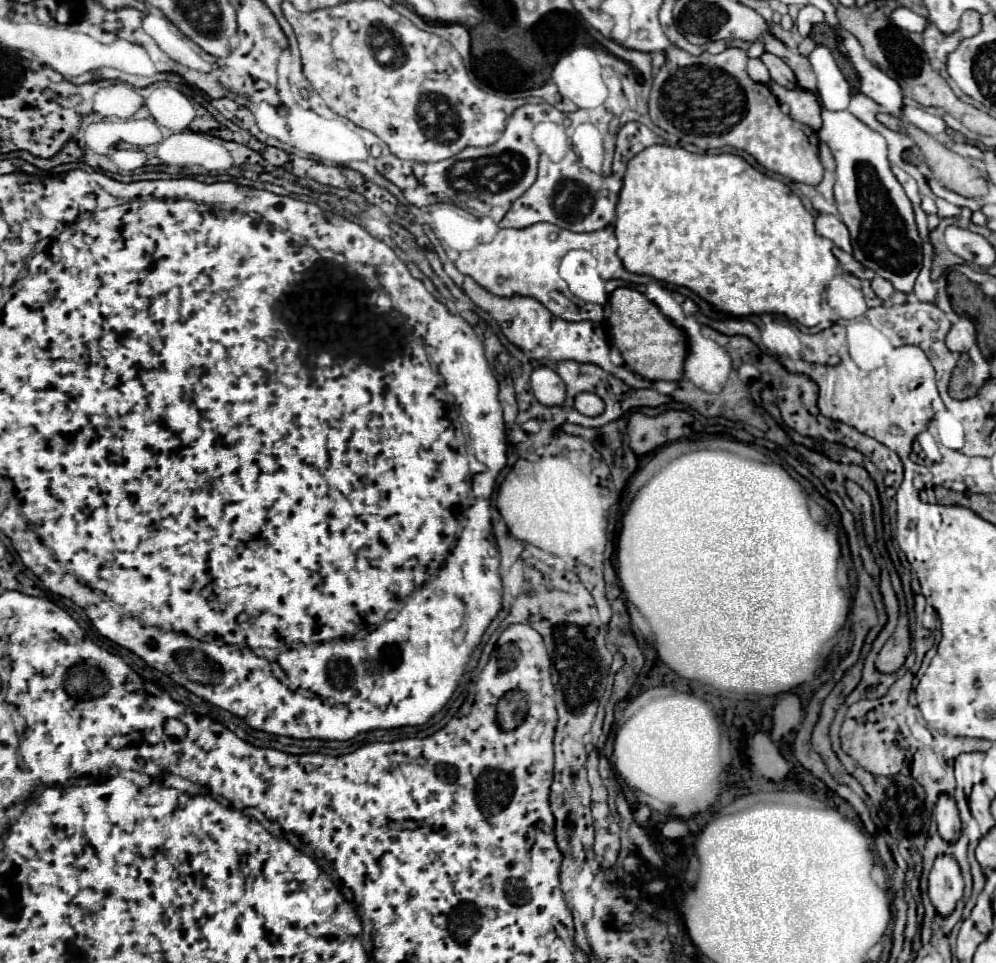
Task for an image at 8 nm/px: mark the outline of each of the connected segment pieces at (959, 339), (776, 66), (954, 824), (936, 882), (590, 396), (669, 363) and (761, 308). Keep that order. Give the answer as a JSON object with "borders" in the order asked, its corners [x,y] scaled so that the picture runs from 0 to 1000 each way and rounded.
{"borders":[[[[965,329],[951,348],[951,360],[957,367],[971,367],[979,356],[979,337],[975,331]]],[[[766,55],[764,57],[764,63],[768,65],[768,70],[772,72],[774,76],[774,82],[786,90],[798,90],[798,80],[796,80],[796,74],[790,70],[790,65],[786,65],[784,59],[776,57],[776,55]]],[[[945,823],[941,838],[939,838],[939,850],[943,857],[943,865],[947,871],[951,873],[961,873],[965,867],[965,850],[963,850],[963,842],[959,832],[951,826]]],[[[943,888],[933,907],[933,931],[941,948],[951,952],[967,931],[967,911],[957,888]]],[[[581,408],[577,412],[577,425],[585,431],[591,431],[591,433],[599,433],[605,429],[607,425],[607,418],[605,414],[601,414],[601,410],[597,408]]],[[[621,298],[611,306],[613,327],[609,329],[609,342],[615,358],[623,364],[628,381],[652,396],[682,396],[686,391],[686,373],[690,369],[690,350],[664,323],[642,302]]],[[[658,151],[658,153],[650,153],[650,157],[644,157],[638,165],[634,165],[634,169],[630,169],[626,194],[621,198],[619,229],[617,229],[617,246],[621,250],[619,265],[623,267],[623,271],[632,283],[652,286],[652,288],[658,288],[658,290],[668,292],[668,294],[690,298],[696,304],[700,304],[706,313],[710,313],[718,323],[726,323],[734,329],[778,325],[778,327],[790,327],[792,331],[796,331],[808,340],[818,340],[824,333],[824,329],[822,329],[824,304],[830,298],[830,294],[838,288],[842,273],[834,263],[836,252],[818,242],[816,229],[818,229],[816,223],[806,215],[804,207],[800,202],[796,202],[796,198],[788,190],[762,180],[750,167],[746,167],[742,161],[734,161],[734,159],[726,159],[726,161],[706,159],[706,161],[702,161],[702,159],[692,159],[684,153]]]]}

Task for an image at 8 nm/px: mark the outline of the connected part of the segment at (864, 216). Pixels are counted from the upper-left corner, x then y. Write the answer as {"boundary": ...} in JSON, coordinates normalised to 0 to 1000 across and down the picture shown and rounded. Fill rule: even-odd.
{"boundary":[[[826,113],[826,132],[822,134],[822,144],[828,146],[840,167],[840,188],[838,188],[838,211],[842,217],[842,225],[850,234],[854,242],[854,252],[856,252],[856,267],[870,279],[877,279],[879,286],[891,290],[901,302],[913,306],[917,302],[919,290],[927,277],[927,252],[919,234],[919,223],[915,209],[911,207],[907,194],[899,186],[893,173],[891,165],[891,148],[889,144],[872,134],[866,126],[862,126],[858,119],[852,115],[828,115]]]}

